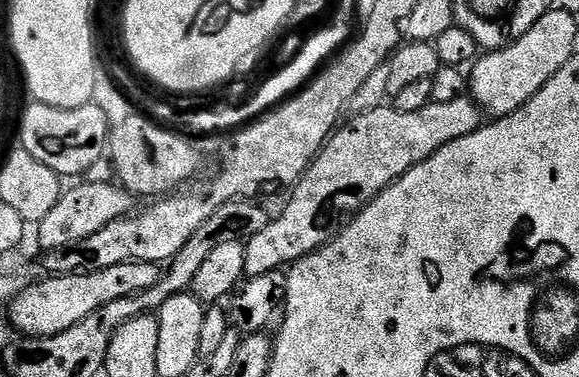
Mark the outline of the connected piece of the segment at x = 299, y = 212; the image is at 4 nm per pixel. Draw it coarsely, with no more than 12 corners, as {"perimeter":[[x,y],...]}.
{"perimeter":[[471,97],[337,126],[245,276],[325,247],[394,180],[486,119]]}

